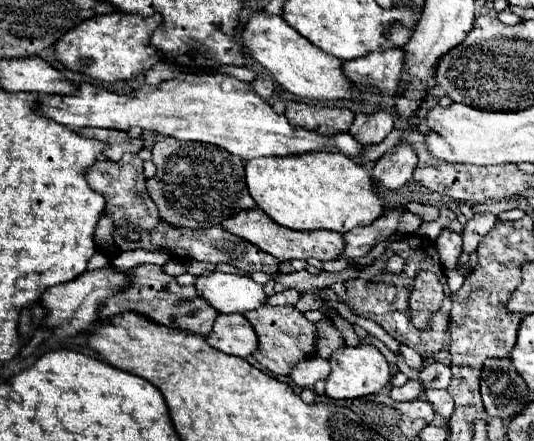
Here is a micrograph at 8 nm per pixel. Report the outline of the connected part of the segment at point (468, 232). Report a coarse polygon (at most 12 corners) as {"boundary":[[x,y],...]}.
{"boundary":[[480,212],[464,226],[464,252],[478,242],[496,224],[496,216]]}

